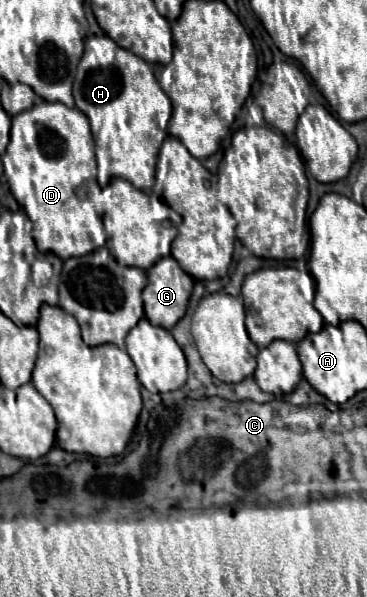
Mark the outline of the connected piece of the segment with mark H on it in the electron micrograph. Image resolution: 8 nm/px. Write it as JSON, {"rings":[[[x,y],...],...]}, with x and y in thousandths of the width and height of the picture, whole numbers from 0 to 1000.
{"rings":[[[243,60],[199,137],[204,178],[243,198],[259,245],[270,305],[297,298],[351,302],[368,315],[406,322],[422,305],[428,255],[455,228],[466,168],[439,151],[411,111],[351,84],[319,77],[297,60]]]}

